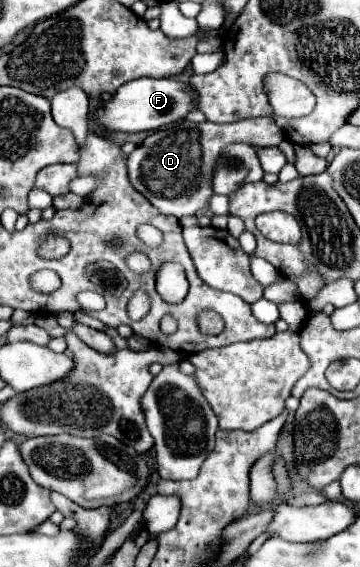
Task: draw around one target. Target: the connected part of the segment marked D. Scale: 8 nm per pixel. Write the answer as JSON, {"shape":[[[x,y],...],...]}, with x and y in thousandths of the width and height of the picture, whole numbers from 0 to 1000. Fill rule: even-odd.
{"shape":[[[714,206],[714,210],[675,210],[658,217],[603,220],[586,213],[536,217],[503,213],[469,228],[447,228],[414,238],[364,273],[358,273],[358,312],[381,337],[392,337],[447,376],[514,383],[542,379],[542,372],[581,365],[581,351],[592,347],[592,298],[603,295],[603,280],[625,270],[625,259],[642,252],[686,252],[703,259],[769,259],[786,249],[786,231],[764,220],[758,206]]]}

